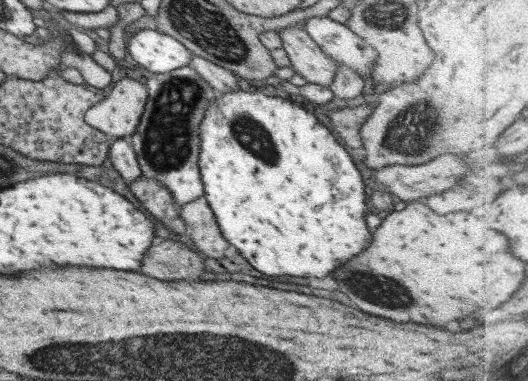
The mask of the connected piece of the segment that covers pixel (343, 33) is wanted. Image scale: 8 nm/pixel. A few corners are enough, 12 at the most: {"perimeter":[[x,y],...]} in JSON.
{"perimeter":[[329,16],[305,20],[310,39],[363,81],[377,51]]}

